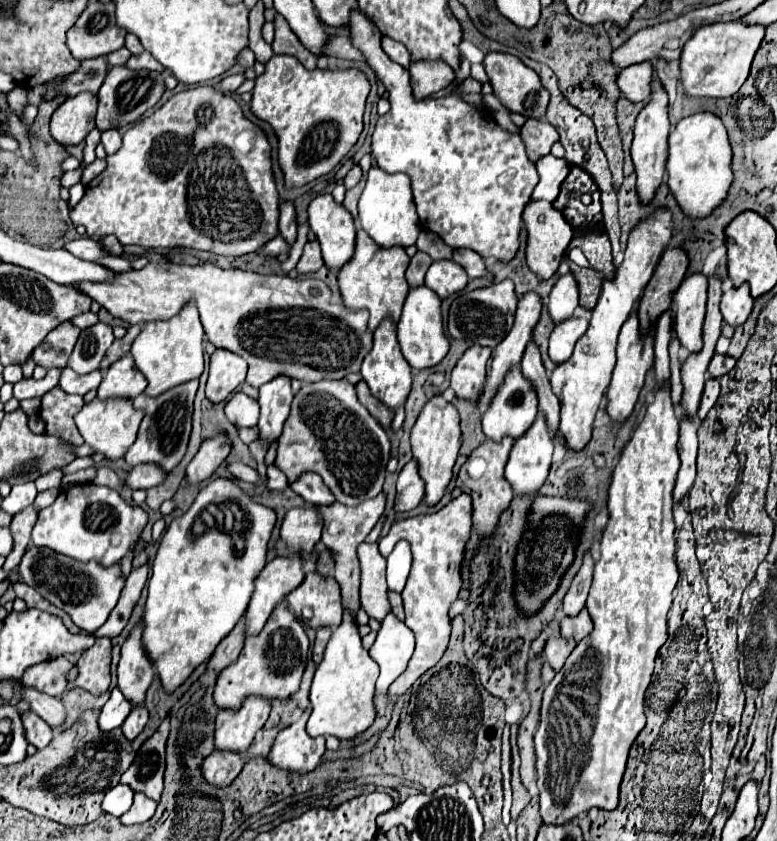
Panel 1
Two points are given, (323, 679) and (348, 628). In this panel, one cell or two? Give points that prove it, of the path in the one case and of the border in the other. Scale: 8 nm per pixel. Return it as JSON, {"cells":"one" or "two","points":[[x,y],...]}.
{"cells":"one","points":[[338,654]]}

